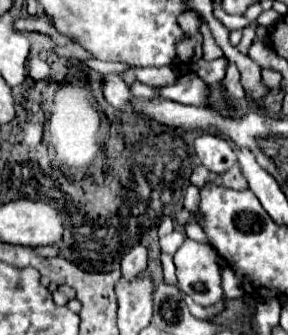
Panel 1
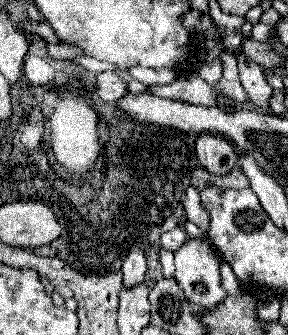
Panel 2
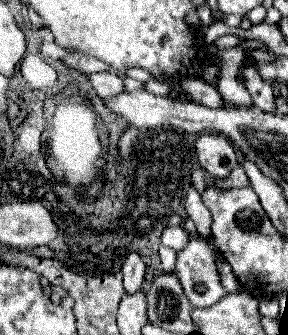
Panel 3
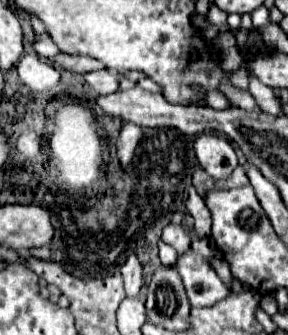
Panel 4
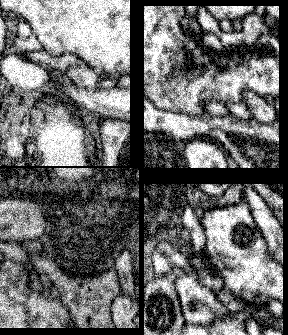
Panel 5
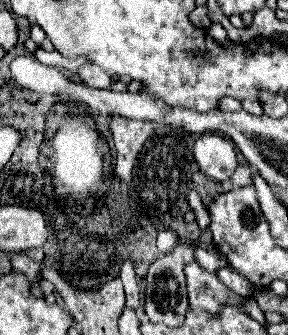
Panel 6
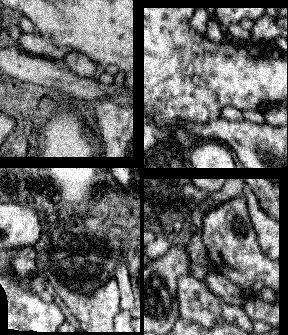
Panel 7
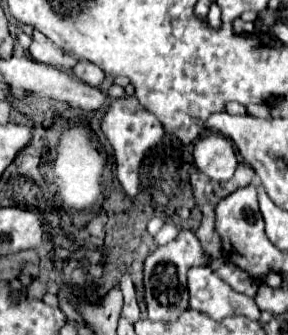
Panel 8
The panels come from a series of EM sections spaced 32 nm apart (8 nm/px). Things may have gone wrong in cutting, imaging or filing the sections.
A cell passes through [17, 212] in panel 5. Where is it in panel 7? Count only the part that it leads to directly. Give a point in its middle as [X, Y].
[3, 227]

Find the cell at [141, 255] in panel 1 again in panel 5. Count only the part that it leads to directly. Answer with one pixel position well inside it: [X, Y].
[124, 265]

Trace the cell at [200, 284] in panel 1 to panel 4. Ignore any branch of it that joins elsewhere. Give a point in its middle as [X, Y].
[205, 290]

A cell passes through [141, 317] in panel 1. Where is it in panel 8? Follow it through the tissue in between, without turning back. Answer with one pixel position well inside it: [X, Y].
[126, 332]

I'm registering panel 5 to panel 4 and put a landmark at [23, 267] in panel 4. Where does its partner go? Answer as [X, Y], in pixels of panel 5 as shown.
[18, 259]

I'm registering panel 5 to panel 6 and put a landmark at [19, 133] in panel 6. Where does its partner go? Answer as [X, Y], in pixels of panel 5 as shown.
[5, 131]

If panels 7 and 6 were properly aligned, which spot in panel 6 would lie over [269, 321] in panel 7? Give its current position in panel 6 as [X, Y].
[279, 310]

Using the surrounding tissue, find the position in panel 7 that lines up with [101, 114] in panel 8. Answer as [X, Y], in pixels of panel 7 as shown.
[90, 103]

